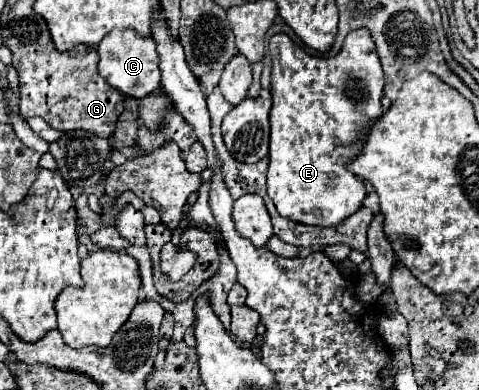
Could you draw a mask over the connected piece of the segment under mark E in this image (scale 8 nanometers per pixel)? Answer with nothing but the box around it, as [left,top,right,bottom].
[268,29,384,227]

